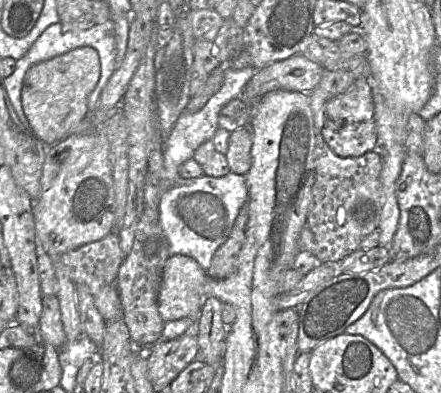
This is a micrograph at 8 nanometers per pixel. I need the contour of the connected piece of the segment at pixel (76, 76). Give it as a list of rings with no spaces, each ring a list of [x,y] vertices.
[[[88,46],[78,47],[47,61],[32,65],[25,73],[21,90],[21,103],[31,134],[47,148],[64,139],[70,129],[88,113],[87,100],[98,83],[101,73],[98,52]]]

